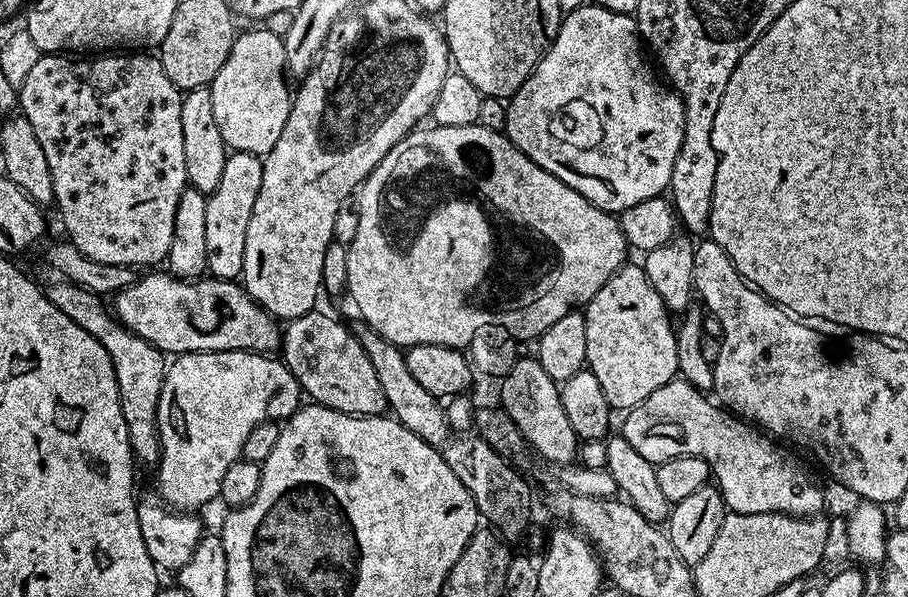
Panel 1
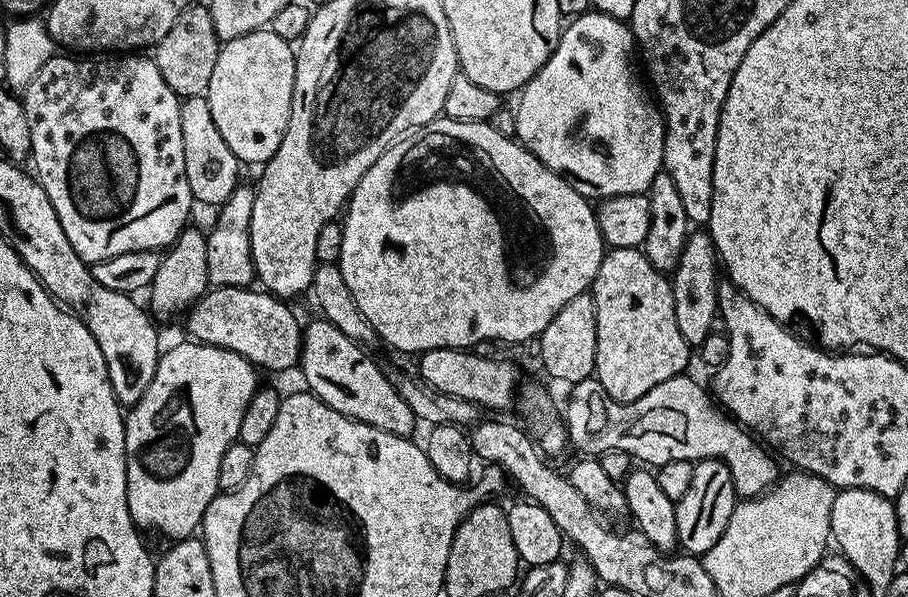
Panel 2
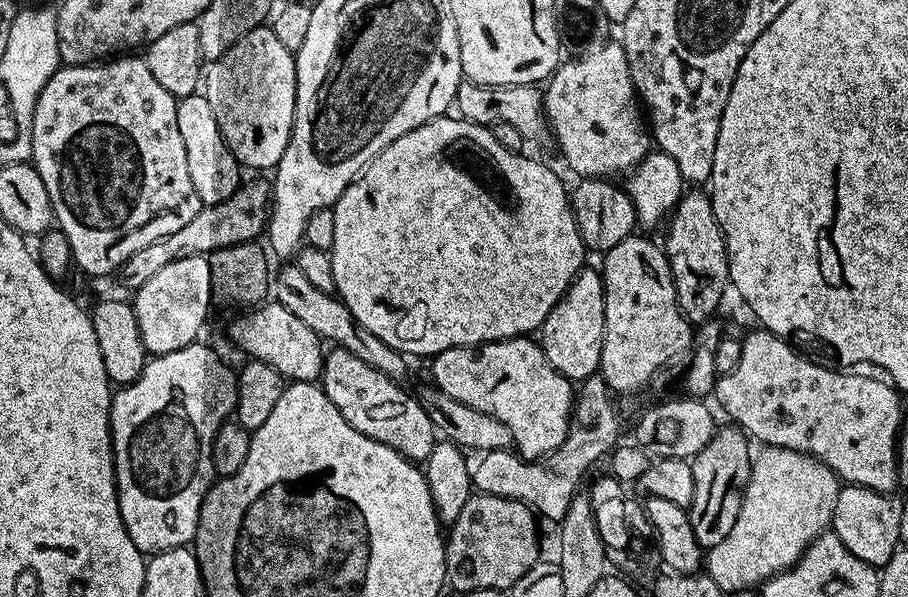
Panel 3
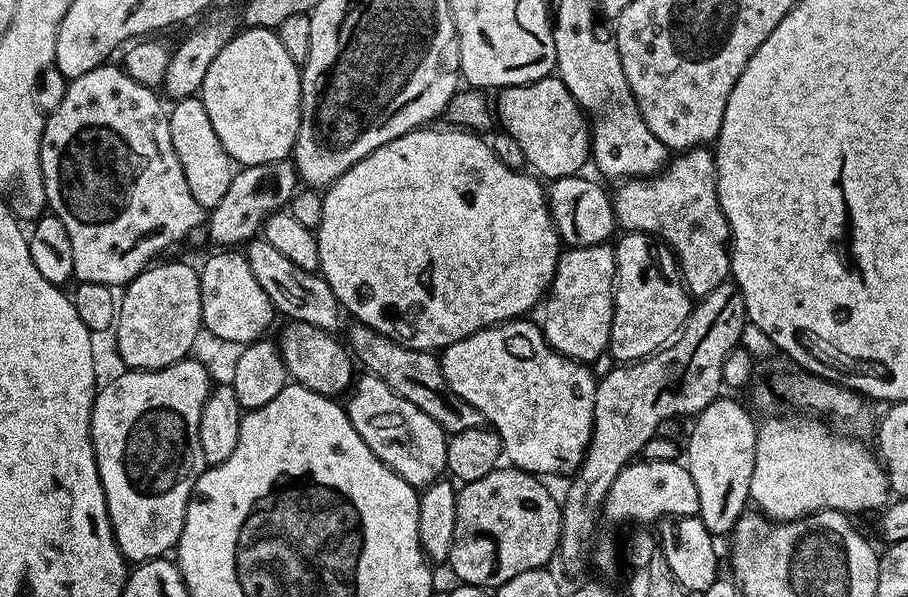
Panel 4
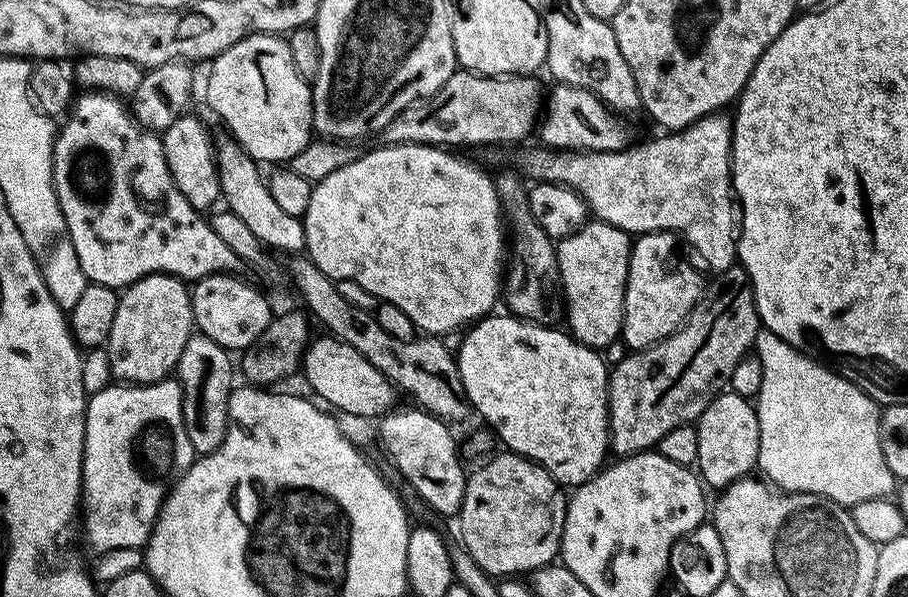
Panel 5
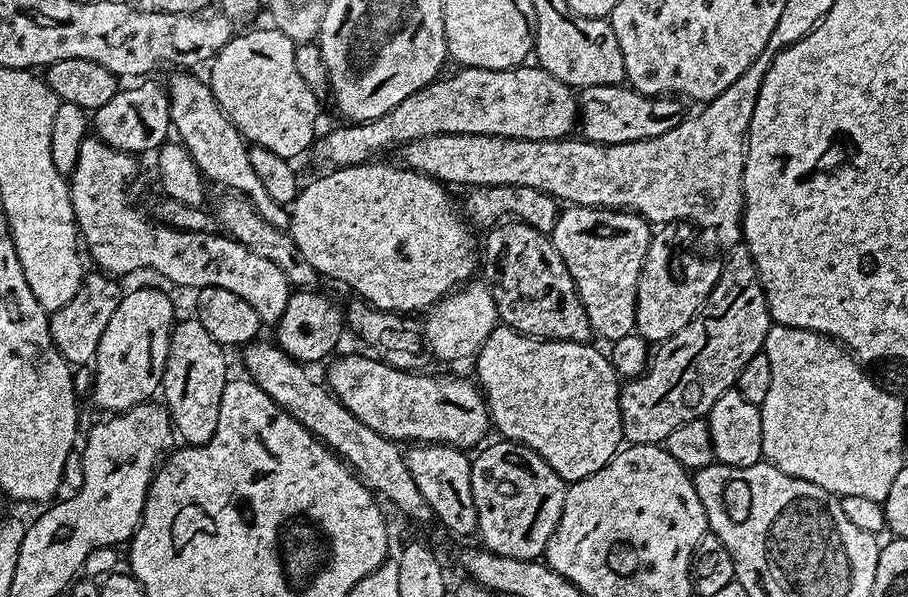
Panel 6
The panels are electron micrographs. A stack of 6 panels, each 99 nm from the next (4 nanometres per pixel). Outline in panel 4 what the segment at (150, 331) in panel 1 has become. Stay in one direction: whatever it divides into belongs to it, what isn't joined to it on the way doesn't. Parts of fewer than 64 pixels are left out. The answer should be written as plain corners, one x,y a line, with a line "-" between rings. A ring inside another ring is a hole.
288,320
285,325
284,333
281,334
280,340
278,339
278,347
289,377
295,383
323,396
343,397
354,384
354,375
352,376
354,360
349,349
341,341
340,345
333,333
318,326
310,326
310,322

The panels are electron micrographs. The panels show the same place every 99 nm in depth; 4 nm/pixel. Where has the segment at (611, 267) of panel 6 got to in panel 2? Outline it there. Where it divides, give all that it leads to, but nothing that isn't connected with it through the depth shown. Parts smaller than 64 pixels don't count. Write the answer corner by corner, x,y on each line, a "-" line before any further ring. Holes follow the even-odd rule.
588,292
570,298
538,337
540,360
544,368
556,380
565,380
568,386
589,379
596,371
596,347
598,346
598,322
594,302

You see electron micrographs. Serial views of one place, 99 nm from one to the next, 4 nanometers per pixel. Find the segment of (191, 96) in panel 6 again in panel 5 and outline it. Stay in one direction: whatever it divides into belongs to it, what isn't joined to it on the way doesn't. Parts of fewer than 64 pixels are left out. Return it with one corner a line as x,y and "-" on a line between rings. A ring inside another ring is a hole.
227,134
221,136
221,140
219,137
215,141
214,147
216,150
216,169
220,175
220,195
223,203
228,203
225,204
227,211
238,214
238,218
242,218
242,222
246,222
246,226
252,231
254,238
258,238
261,244
273,253
303,253
306,242
303,219
299,216
285,214
275,204
265,177
263,175
260,177
261,165
252,159
251,154
238,141

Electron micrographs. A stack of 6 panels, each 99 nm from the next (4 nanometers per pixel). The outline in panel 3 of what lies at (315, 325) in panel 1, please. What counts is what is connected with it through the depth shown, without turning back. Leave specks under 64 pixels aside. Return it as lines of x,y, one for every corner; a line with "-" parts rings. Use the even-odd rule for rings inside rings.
333,347
324,357
324,392
334,402
334,406
362,434
390,446
413,462
427,461
430,450
438,443
438,433
428,411
420,405
419,399
408,392
403,392
397,381
386,378
374,366
354,358
344,348

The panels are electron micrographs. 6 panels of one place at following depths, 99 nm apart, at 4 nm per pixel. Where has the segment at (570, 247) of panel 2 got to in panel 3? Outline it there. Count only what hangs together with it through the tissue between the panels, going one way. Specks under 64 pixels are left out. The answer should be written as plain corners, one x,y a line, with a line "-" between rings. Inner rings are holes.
452,114
438,116
435,120
402,134
402,138
390,142
390,146
383,148
369,162
368,167
352,181
352,184
346,186
346,190
336,200
332,213
334,214
334,242
331,253
334,262
335,295
344,301
350,314
354,314
354,318
358,322
362,322
362,326
366,326
366,330
370,330
370,334
378,334
378,338
382,338
382,342
386,342
391,348
396,348
399,352
412,358
415,356
431,358
442,350
488,344
491,340
508,340
512,336
535,333
550,314
550,310
554,310
556,303
564,297
564,291
568,289
570,282
586,264
584,239
580,237
580,231
572,213
570,192
567,187
564,189
559,174
554,169
547,168
542,161
531,160
528,154
511,152
503,148
498,142
498,138
494,138
491,127
471,124
469,120
459,119
-
448,140
468,140
468,144
476,144
476,148
480,148
480,152
488,152
490,162
500,164
500,172
504,172
506,184
512,184
512,188
516,188
516,196
520,196
520,205
518,205
520,212
516,212
516,216
508,216
508,209
500,212
500,208
496,208
491,191
478,182
467,182
468,209
465,212
460,209
461,173
459,176
458,173
452,172
450,156
440,156
440,152
444,150
444,144
448,144

